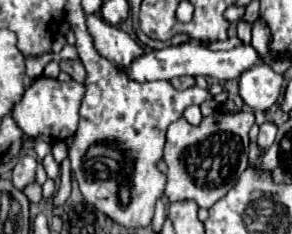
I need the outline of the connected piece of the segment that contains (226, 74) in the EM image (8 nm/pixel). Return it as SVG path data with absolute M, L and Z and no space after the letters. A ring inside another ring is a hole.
M186 42L180 46L168 46L162 50L148 50L144 56L134 60L128 68L122 68L132 80L170 80L176 76L212 76L216 80L238 78L242 72L252 68L252 46L236 46L232 50L210 50L202 42Z

